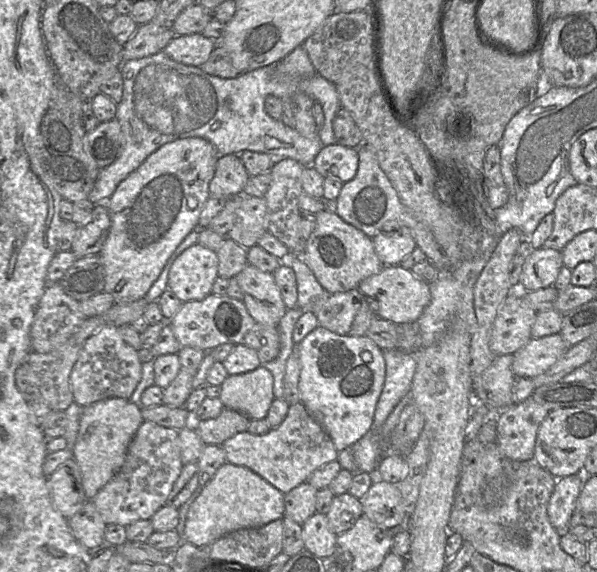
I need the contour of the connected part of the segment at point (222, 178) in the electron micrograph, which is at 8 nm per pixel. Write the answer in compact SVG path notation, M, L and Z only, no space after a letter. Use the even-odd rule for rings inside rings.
M220 155L214 177L209 185L210 198L229 199L243 196L249 178L250 175L239 155Z

